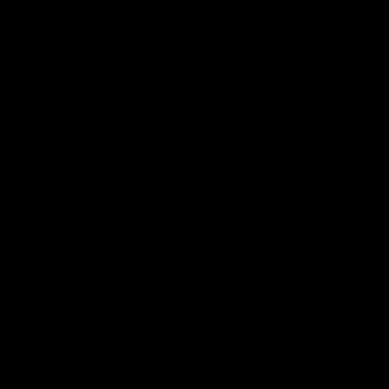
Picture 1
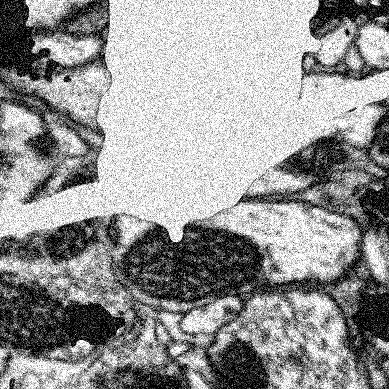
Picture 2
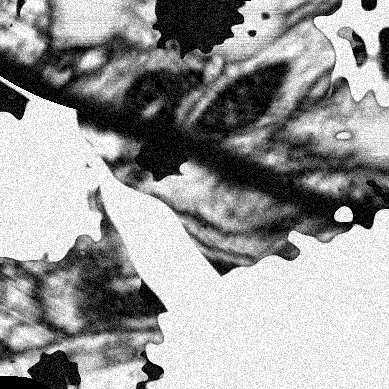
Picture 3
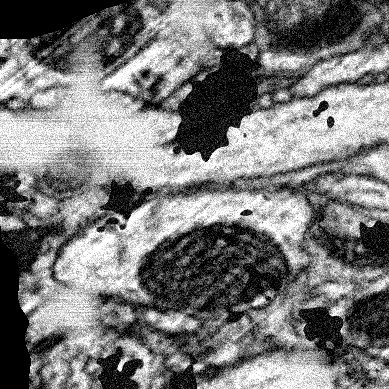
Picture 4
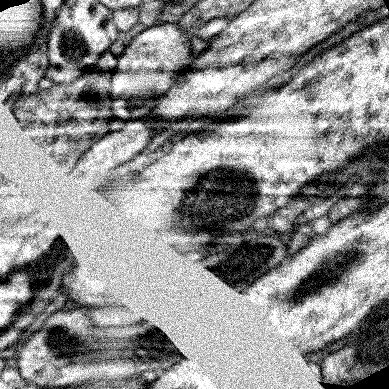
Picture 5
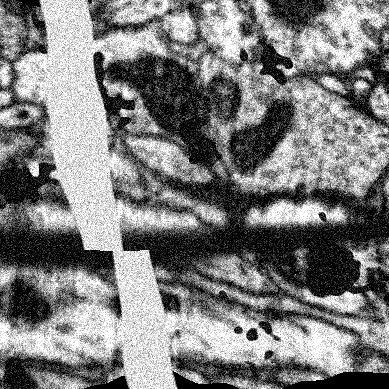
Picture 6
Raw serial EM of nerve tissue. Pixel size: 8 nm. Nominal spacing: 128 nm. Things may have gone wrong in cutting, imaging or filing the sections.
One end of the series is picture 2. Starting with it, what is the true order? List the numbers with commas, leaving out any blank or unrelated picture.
2, 4, 5, 3, 6

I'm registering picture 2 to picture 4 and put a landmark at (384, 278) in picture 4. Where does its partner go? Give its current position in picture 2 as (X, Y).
(11, 276)

